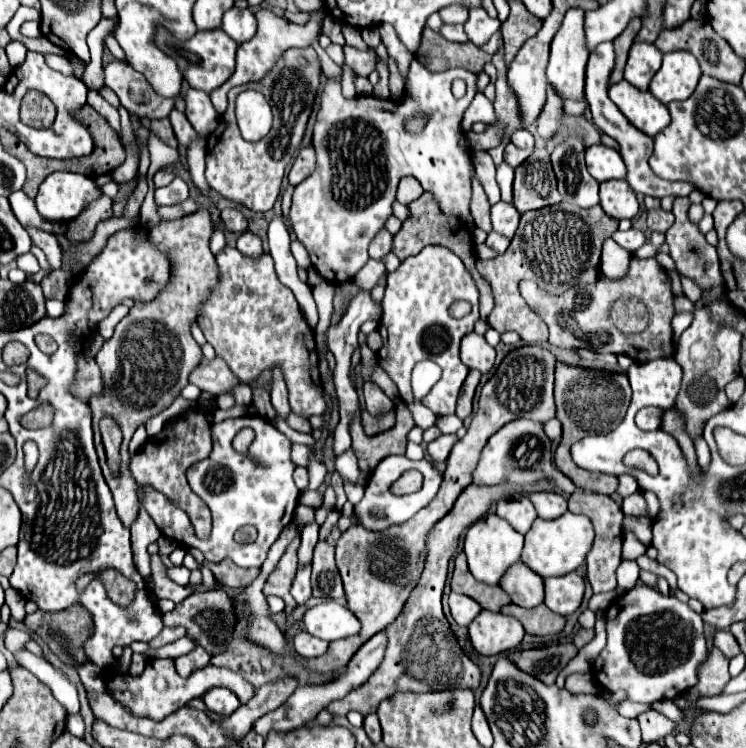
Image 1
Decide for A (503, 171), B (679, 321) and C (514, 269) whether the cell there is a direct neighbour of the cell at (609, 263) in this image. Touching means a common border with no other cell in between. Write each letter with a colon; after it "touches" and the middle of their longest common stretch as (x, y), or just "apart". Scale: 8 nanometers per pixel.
A: apart
B: apart
C: touches (600, 254)

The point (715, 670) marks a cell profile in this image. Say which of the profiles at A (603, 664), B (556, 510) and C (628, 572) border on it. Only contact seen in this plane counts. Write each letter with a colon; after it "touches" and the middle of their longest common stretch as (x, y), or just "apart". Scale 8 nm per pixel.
A: touches (699, 667)
B: apart
C: apart

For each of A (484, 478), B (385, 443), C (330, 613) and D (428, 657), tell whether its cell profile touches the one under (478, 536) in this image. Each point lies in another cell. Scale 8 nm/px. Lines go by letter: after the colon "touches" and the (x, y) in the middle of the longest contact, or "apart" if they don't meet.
A: apart
B: apart
C: apart
D: touches (479, 519)

